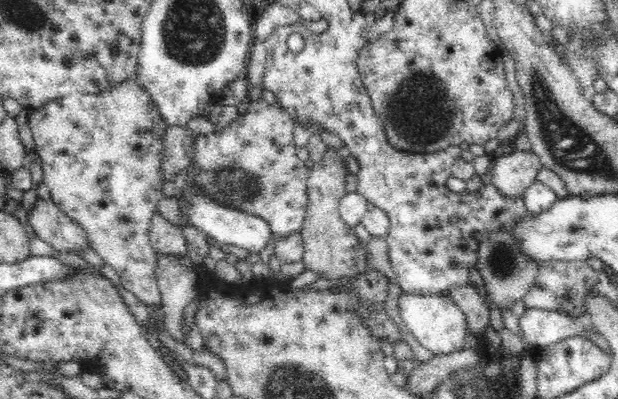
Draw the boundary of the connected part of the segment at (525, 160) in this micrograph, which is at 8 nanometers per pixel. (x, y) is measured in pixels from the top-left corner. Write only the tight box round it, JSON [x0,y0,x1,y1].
[487,148,542,196]

